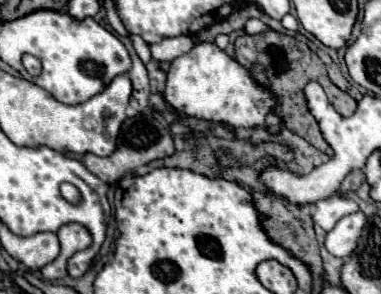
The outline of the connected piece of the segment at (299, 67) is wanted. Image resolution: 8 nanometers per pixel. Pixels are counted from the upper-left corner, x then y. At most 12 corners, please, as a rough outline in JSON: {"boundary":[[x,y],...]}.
{"boundary":[[266,30],[234,42],[236,60],[272,88],[286,128],[332,156],[306,108],[316,80],[334,110],[356,100],[336,88],[300,40]]}

